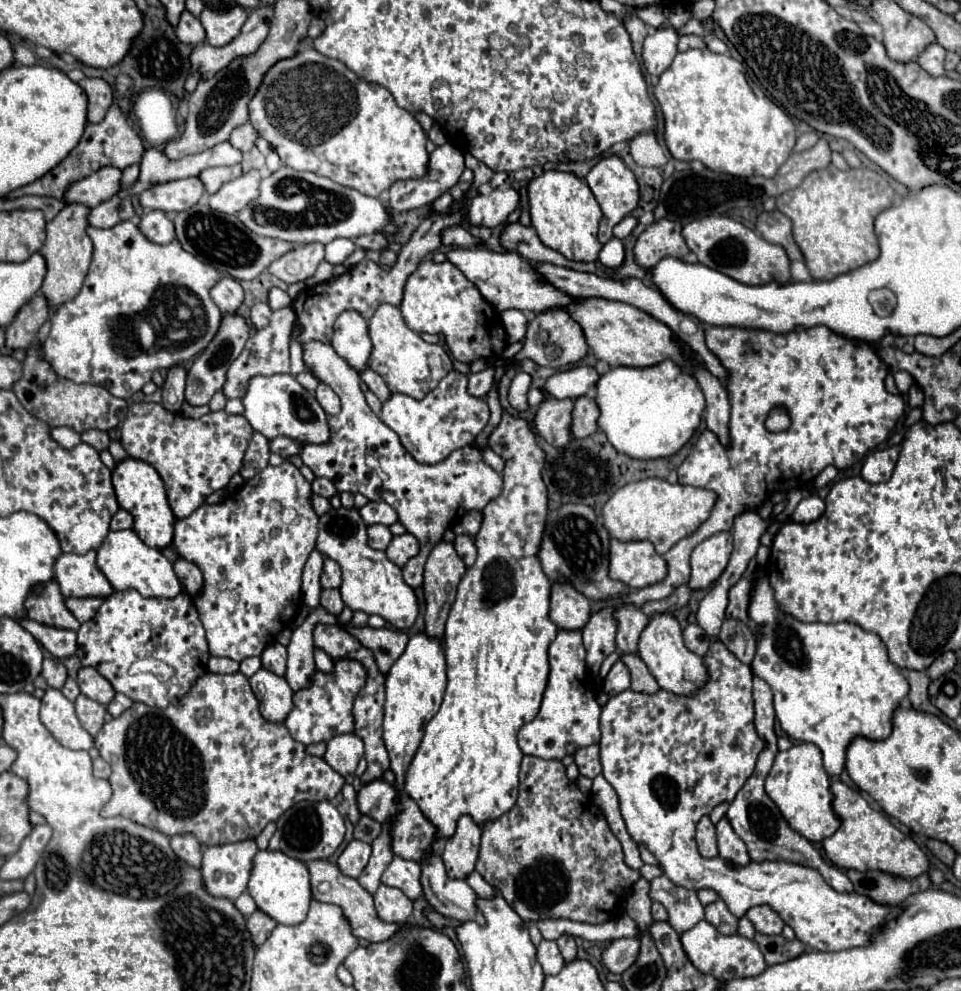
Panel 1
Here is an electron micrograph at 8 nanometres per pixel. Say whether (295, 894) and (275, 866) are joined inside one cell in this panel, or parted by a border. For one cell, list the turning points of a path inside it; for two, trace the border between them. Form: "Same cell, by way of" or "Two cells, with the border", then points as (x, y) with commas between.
Same cell, by way of (275, 877)

